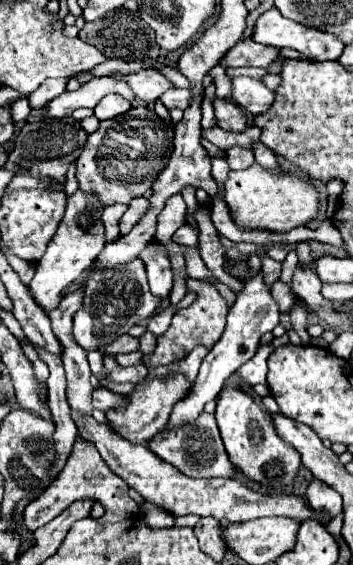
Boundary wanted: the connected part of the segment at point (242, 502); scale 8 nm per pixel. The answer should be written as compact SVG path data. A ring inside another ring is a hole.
M71 409L71 419L75 421L79 433L97 445L103 461L117 477L125 479L125 483L133 487L141 497L145 497L145 501L163 507L175 517L193 513L199 517L213 517L217 521L225 519L229 523L243 523L259 517L289 517L299 523L305 519L317 519L323 525L331 521L331 517L321 517L321 513L309 509L309 503L291 491L267 495L247 487L237 479L191 479L181 475L181 471L177 471L173 465L165 465L165 461L161 461L145 445L133 445L121 439L111 427L97 423L93 417L81 417L81 413L73 413Z

